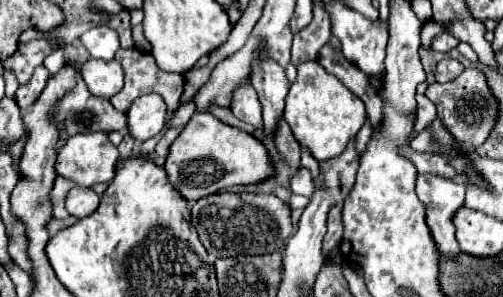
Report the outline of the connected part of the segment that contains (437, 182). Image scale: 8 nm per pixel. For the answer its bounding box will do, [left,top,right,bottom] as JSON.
[417,175,465,259]

